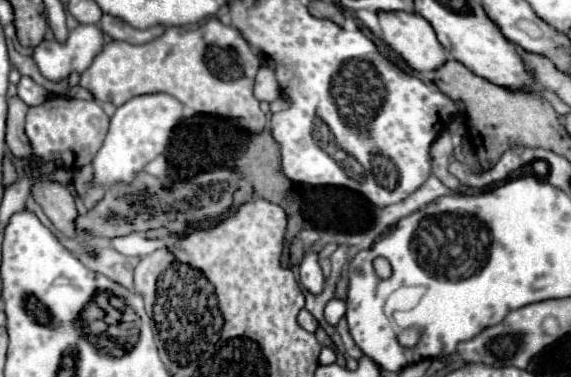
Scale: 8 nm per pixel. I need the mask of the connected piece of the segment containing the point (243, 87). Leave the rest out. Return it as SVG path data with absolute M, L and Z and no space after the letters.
M208 19L198 29L170 27L160 39L144 45L126 41L106 43L104 51L82 73L80 85L100 103L110 101L116 107L136 95L164 91L196 113L234 117L242 127L258 133L266 125L260 101L252 93L258 67L258 57L238 29L222 25L218 19Z

